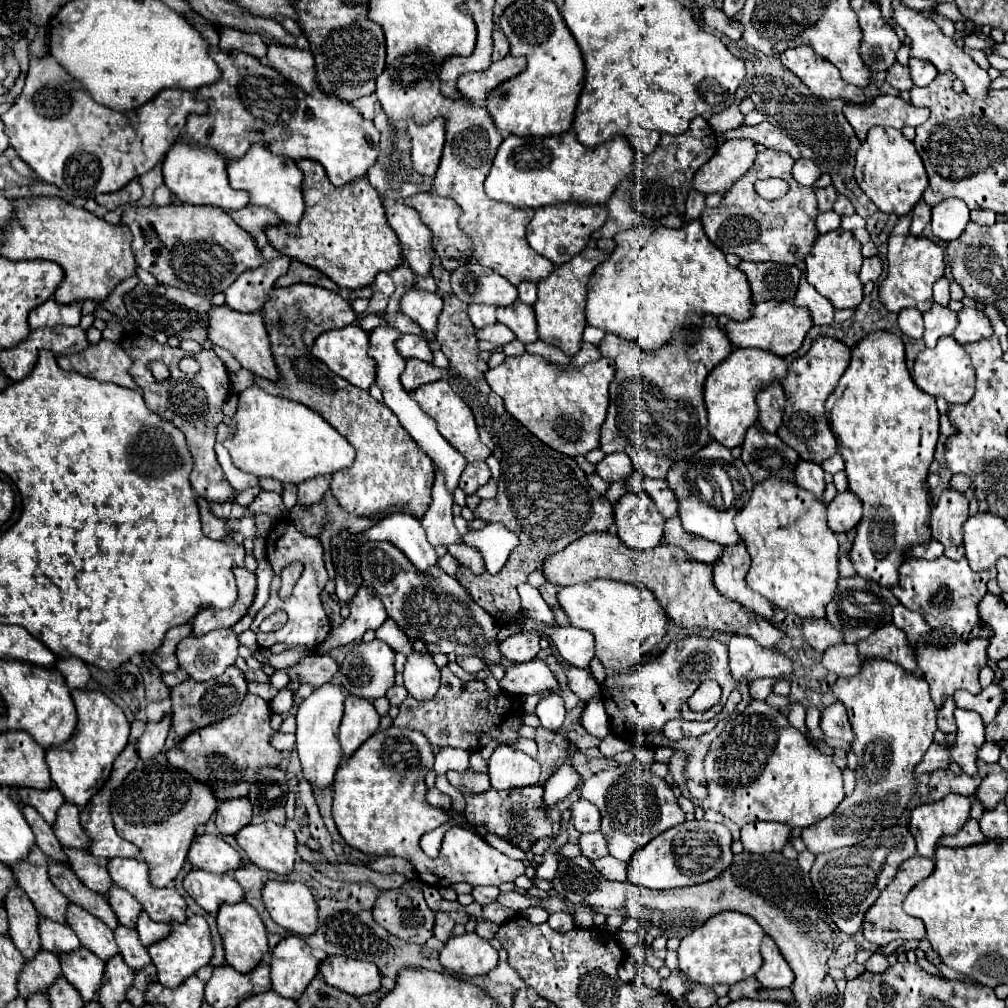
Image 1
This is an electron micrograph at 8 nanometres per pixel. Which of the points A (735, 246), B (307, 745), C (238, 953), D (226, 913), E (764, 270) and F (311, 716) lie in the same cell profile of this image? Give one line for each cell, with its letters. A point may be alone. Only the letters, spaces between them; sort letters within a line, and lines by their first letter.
A
B F
C D
E

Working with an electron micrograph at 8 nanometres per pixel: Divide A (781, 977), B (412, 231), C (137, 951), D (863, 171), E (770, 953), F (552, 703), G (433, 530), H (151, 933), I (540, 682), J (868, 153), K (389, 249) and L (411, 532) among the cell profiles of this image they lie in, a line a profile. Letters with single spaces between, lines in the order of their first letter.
A E
B
C
D J
F
G
H
I
K
L

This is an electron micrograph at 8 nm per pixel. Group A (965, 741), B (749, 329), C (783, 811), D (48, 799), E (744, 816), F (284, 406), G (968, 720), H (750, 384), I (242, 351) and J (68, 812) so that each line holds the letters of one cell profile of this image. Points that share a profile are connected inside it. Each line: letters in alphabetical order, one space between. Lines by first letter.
A G
B
C E
D
F
H
I
J

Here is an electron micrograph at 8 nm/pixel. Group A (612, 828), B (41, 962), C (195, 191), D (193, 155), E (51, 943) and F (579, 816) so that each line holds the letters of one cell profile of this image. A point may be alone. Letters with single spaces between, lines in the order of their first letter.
A
B
C D
E
F

